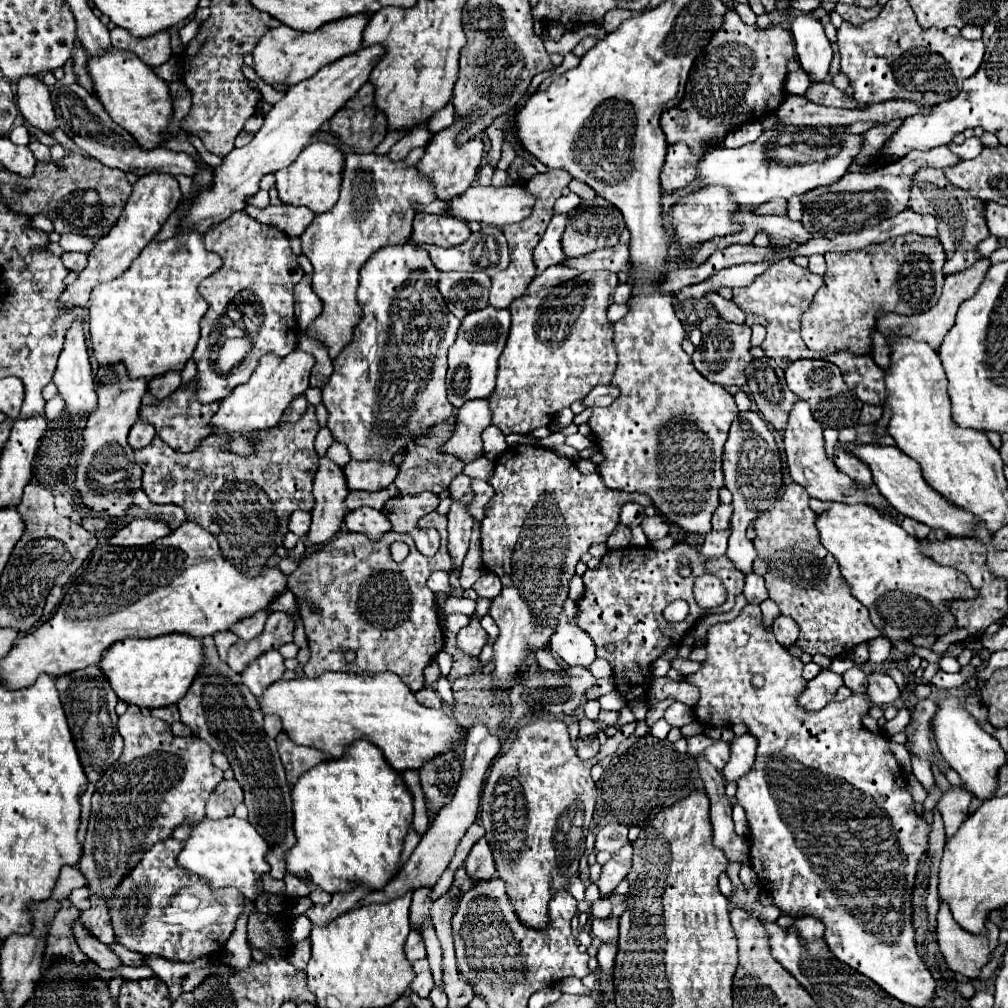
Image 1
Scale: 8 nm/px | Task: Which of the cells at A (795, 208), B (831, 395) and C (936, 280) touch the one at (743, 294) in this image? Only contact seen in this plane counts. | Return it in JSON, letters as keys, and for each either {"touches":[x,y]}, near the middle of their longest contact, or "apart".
{"A":"apart","B":{"touches":[795,360]},"C":{"touches":[803,315]}}

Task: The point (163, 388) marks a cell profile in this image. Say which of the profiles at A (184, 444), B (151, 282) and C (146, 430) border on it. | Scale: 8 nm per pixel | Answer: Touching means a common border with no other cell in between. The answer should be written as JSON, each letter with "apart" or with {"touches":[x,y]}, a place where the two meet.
{"A":{"touches":[170,393]},"B":{"touches":[164,372]},"C":"apart"}

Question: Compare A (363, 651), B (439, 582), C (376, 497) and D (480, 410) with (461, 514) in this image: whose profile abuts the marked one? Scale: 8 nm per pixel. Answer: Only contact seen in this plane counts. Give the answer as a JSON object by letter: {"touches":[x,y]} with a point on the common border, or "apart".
{"A":{"touches":[448,546]},"B":{"touches":[450,583]},"C":"apart","D":"apart"}

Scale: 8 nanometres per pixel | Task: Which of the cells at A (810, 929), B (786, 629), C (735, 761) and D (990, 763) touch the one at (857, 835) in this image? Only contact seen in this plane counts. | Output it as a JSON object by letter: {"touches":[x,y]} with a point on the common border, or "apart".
{"A":{"touches":[819,920]},"B":{"touches":[777,639]},"C":{"touches":[754,758]},"D":"apart"}

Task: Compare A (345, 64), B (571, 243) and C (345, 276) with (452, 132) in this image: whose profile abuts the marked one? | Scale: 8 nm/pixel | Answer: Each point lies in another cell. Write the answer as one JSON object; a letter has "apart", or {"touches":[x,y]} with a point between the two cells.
{"A":"apart","B":"apart","C":{"touches":[429,178]}}

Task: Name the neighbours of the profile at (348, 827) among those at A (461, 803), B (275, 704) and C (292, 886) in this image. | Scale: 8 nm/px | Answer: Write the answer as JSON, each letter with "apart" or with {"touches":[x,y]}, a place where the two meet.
{"A":{"touches":[388,882]},"B":{"touches":[376,747]},"C":{"touches":[295,875]}}

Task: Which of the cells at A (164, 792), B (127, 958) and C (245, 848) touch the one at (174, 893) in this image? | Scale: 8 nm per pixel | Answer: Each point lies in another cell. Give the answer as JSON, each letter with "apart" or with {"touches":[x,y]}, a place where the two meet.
{"A":{"touches":[121,881]},"B":{"touches":[128,948]},"C":{"touches":[204,878]}}

